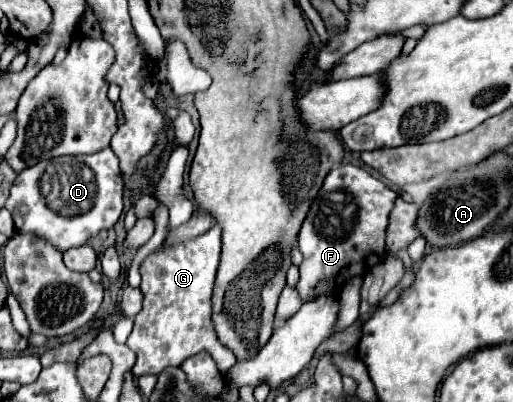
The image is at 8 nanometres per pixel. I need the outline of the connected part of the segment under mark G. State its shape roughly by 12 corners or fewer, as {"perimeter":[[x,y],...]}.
{"perimeter":[[222,228],[162,244],[140,264],[144,304],[126,342],[134,378],[216,338],[212,288]]}

